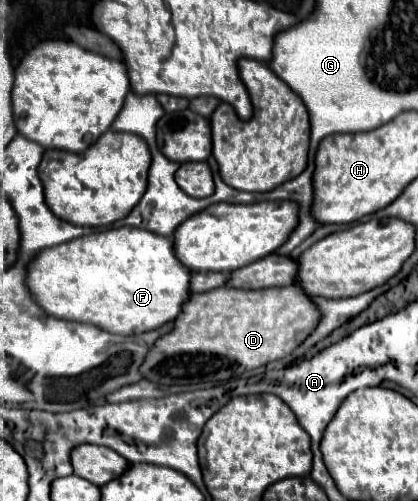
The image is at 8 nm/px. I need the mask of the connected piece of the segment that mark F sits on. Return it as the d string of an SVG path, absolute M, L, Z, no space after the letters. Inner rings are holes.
M123 226L39 252L27 268L25 284L45 314L129 336L175 320L189 294L189 270L175 258L171 238Z

